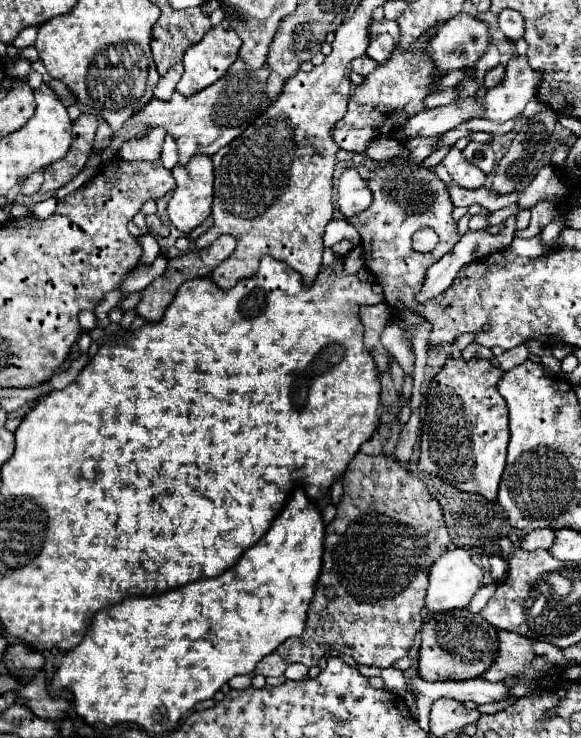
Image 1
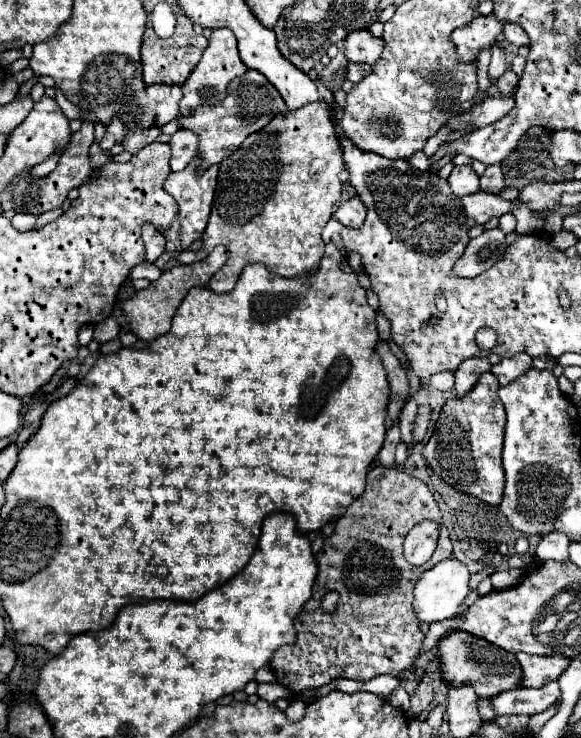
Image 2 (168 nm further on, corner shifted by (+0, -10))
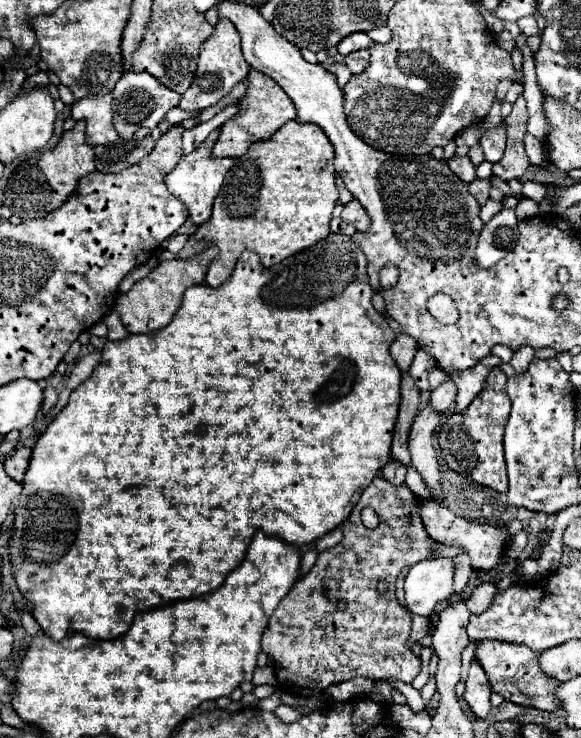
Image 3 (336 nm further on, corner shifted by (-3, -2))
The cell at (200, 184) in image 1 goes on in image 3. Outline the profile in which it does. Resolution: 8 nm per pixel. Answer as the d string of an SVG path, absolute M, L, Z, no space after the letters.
M214 130L206 138L206 142L202 142L192 154L182 156L180 162L176 164L176 168L166 176L168 190L188 206L190 220L194 224L198 224L198 226L204 224L210 218L212 204L214 204L214 198L220 192L220 186L224 182L224 176L234 166L234 160L232 158L212 158L212 148L214 148L214 144L218 140L218 134L220 134L220 130Z

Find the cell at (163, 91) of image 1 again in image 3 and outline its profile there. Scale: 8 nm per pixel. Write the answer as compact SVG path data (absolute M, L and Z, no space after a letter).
M126 72L118 82L116 88L112 90L112 110L114 110L114 128L116 132L124 138L130 140L134 136L134 132L138 128L156 128L164 116L178 106L180 96L176 92L172 92L170 88L162 86L154 76L150 74L134 74L134 72Z

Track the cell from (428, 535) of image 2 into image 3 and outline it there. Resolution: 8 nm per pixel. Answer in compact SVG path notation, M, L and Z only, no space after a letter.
M422 500L420 502L420 518L422 518L422 524L424 524L424 528L432 540L436 540L444 546L462 548L472 558L474 570L490 572L506 552L508 524L476 524L476 522L470 522L470 520L456 516L446 506L436 504L434 500Z

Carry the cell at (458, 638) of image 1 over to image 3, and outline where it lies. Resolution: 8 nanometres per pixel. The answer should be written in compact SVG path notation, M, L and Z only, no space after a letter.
M482 640L478 642L476 658L480 660L482 668L486 670L492 690L504 696L504 700L510 700L520 706L544 710L544 712L554 712L562 708L560 700L556 700L556 688L560 686L560 680L540 670L538 654L532 652L530 648L524 648L522 644L504 644L496 640Z

